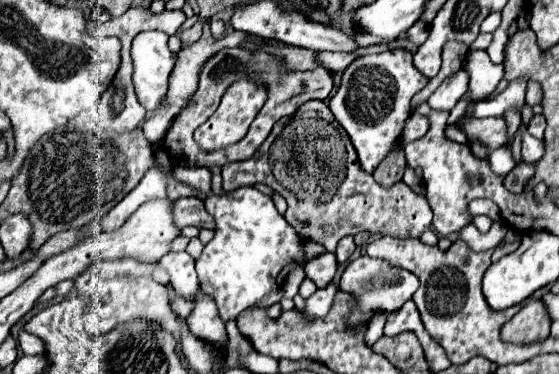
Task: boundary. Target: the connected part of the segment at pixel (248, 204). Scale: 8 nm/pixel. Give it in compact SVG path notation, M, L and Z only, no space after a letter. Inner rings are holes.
M174 167L174 177L208 195L206 209L216 219L216 231L214 239L196 259L196 271L202 291L214 297L224 323L236 319L238 313L260 301L266 293L282 289L290 271L304 269L308 261L302 251L302 239L276 211L268 195L254 187L240 187L232 193L214 195L210 189L212 175L206 167Z

